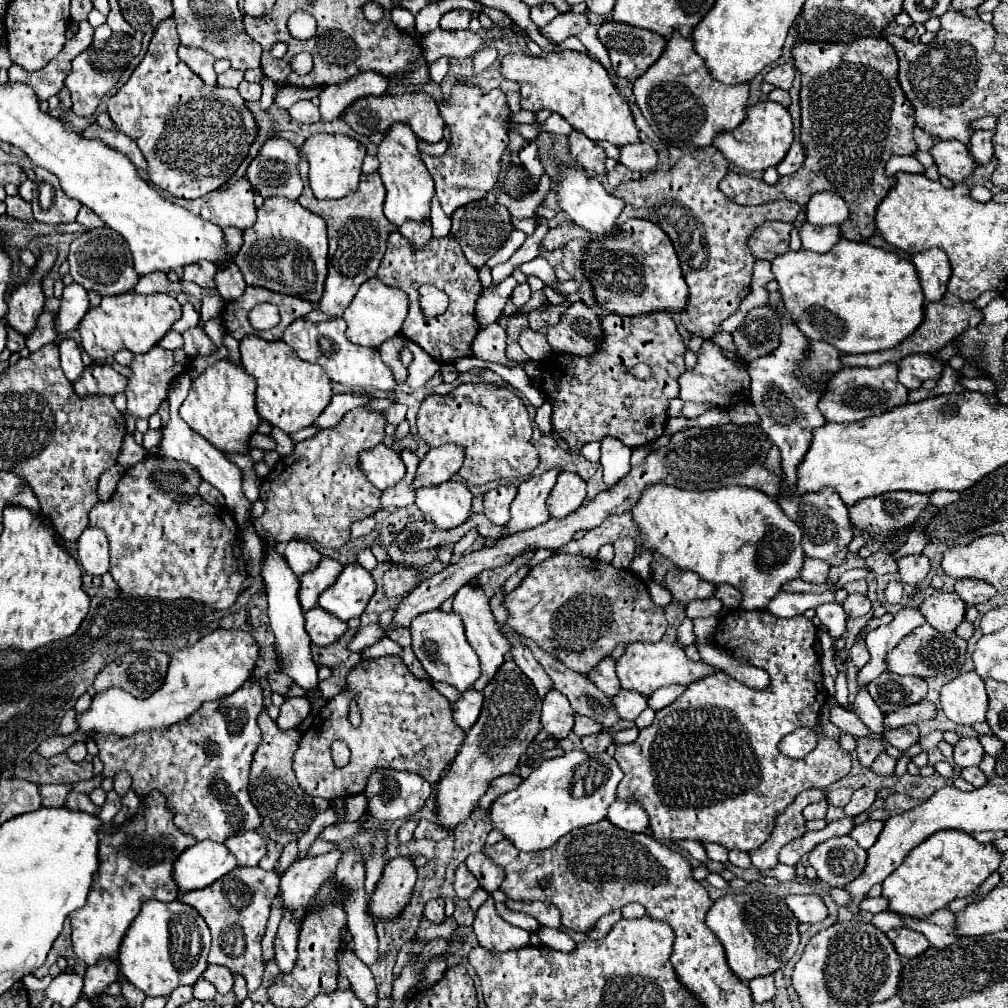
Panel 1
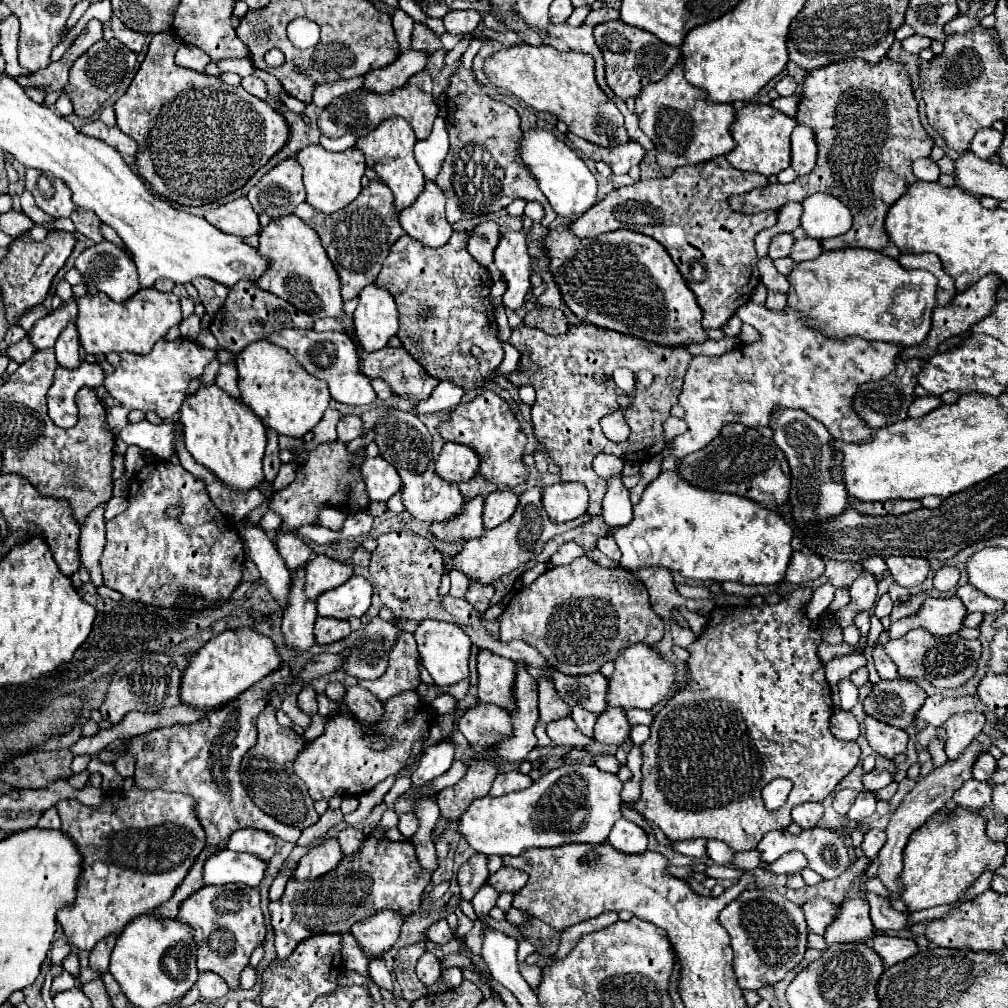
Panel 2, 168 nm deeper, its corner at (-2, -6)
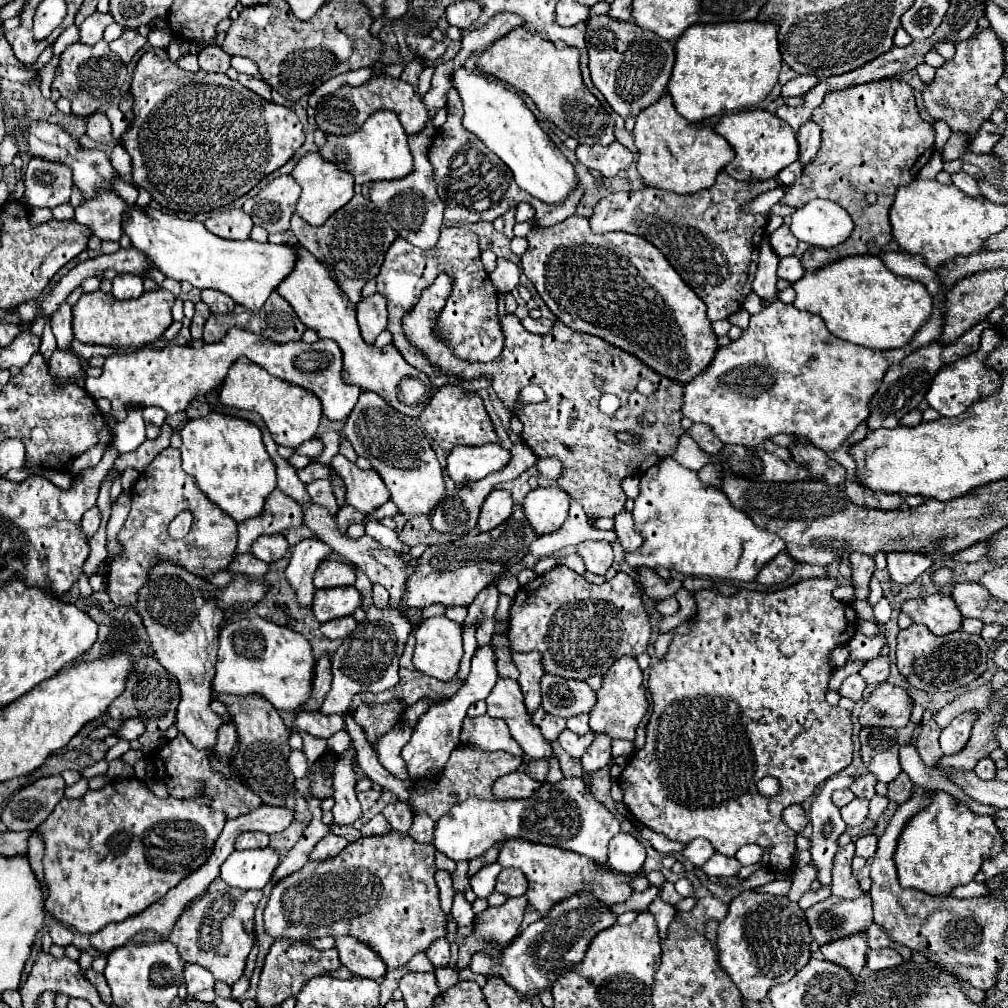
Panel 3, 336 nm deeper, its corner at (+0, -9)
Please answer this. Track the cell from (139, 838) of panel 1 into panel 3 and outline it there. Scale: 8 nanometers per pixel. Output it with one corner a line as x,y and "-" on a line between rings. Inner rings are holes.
128,778
128,780
112,780
108,782
104,788
100,790
88,790
82,798
70,800
70,798
62,798
58,802
58,806
54,808
54,812
46,818
46,822
42,822
42,826
38,828
44,834
44,842
46,842
46,854
44,854
44,882
48,884
48,898
46,898
46,912
56,918
60,924
64,924
66,928
72,928
84,936
96,934
100,932
104,926
112,924
112,922
122,922
134,914
140,914
142,910
146,910
150,904
158,902
170,888
174,888
182,878
186,878
188,874
192,874
198,866
202,866
202,862
206,862
206,858
210,856
210,850
214,846
214,838
218,838
218,834
222,832
222,826
226,822
226,814
222,812
214,812
210,810
210,800
208,798
192,798
192,800
176,800
176,798
158,798
154,796
144,782
140,782
138,778

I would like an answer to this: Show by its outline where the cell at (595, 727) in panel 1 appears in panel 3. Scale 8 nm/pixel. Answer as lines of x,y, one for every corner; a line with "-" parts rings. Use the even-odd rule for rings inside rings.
582,714
582,716
572,716
572,718
568,718
568,728
570,728
574,734
586,734
586,732
590,732
588,714

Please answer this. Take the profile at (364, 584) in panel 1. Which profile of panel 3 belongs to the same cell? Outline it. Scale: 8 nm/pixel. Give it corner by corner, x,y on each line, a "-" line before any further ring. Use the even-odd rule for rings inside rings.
354,586
316,590
312,612
318,622
328,622
344,616
352,616
362,606
362,594

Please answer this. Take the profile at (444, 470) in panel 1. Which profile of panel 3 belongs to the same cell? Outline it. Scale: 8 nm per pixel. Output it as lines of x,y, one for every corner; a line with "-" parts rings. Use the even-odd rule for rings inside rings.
500,444
484,446
456,446
448,456
448,476
464,486
486,478
492,472
498,472
510,460
510,452

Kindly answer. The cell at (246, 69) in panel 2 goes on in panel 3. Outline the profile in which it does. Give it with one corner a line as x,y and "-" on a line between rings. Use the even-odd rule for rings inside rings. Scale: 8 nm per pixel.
206,46
206,48
198,54
198,64
200,64
200,68
206,70
206,72
226,74
226,70
230,68
230,56
228,56
220,46

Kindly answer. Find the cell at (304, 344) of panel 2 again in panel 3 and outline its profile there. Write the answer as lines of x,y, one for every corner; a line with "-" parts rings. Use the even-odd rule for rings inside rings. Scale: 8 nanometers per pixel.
234,328
222,342
206,344
204,348
192,348
192,346
164,346
162,350
154,346
144,346
136,352
118,352
106,358
104,372
100,378
86,378
86,392
92,398
106,398
110,400
110,412
106,414
106,424
100,430
98,446
84,452
76,462
72,462
72,474
80,474
82,470
94,468
104,452
112,446
112,432
116,426
114,412
132,408
132,406
158,406
168,416
174,416
176,412
184,412
192,398
204,396
210,392
216,384
220,384
228,368
234,364
236,358
246,356
252,362
264,366
270,374
292,382
296,386
302,386
314,394
318,394
322,402
322,412
330,420
344,420
352,408
358,402
360,388
348,386
342,380
342,350
334,340
318,340
314,344
308,342
286,342
276,344
260,334

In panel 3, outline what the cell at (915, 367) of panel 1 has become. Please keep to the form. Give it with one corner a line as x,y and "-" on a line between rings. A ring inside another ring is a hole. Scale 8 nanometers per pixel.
986,328
982,332
982,342
980,342
980,348
974,352
974,354
968,354
948,366
942,366
938,370
938,374
934,376
932,384
930,384
930,390
926,394
926,400
928,404
940,412
940,416
946,416
946,418
952,418
952,416
960,416
964,410
968,410
976,400
980,398
988,398
988,396
994,396
1000,386
1002,386
1002,372
998,370
992,370
986,366
986,360
990,356
990,352
1002,342
1002,336
998,330
994,328

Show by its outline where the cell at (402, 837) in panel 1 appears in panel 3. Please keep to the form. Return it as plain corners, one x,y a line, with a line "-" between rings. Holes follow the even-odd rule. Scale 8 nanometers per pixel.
396,802
396,804
388,804
382,812
386,816
386,820
390,822
392,830
396,832
402,832
402,834
408,834
410,826
412,826
412,818
414,814
410,812
410,808
402,802

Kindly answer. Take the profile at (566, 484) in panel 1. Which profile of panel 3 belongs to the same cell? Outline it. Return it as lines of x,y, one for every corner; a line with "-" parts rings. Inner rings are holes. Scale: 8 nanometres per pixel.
538,486
524,498
522,506
524,506
530,526
538,534
550,534
566,522
568,510
570,510
570,500
572,500
570,494
558,486
554,486
554,488

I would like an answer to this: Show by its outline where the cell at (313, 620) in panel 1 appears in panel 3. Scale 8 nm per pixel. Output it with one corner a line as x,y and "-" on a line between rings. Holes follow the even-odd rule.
348,616
348,618
338,618
338,620
324,622
324,624
320,626
320,632
322,632
326,638
334,640
334,638
346,638
354,628
356,628
356,620
354,620
352,616

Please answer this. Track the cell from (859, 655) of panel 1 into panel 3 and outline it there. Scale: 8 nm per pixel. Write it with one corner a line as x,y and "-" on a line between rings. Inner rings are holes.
850,674
850,676
842,682
842,686
840,686
840,690
838,690
838,692
840,692
842,696
846,696
846,698
850,698
850,700
858,702
858,700
862,698
864,688
866,688
864,678
862,678
860,674

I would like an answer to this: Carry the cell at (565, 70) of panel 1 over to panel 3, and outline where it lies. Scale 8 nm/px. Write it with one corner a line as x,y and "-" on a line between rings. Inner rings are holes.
518,26
518,30
506,34
494,46
480,54
478,68
480,72
494,76
528,94
548,120
552,120
564,134
576,138
580,144
608,146
616,142
614,118
602,108
600,100
592,96
582,82
578,50
558,50
550,40
542,40
540,34

